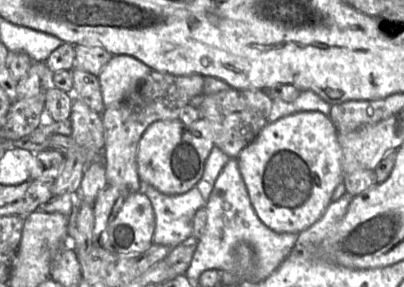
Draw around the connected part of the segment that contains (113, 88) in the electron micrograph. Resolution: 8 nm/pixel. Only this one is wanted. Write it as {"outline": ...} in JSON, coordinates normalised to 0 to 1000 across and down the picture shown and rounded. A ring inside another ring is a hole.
{"outline":[[[277,192],[245,261],[260,376],[309,345],[376,240],[322,192]]]}

